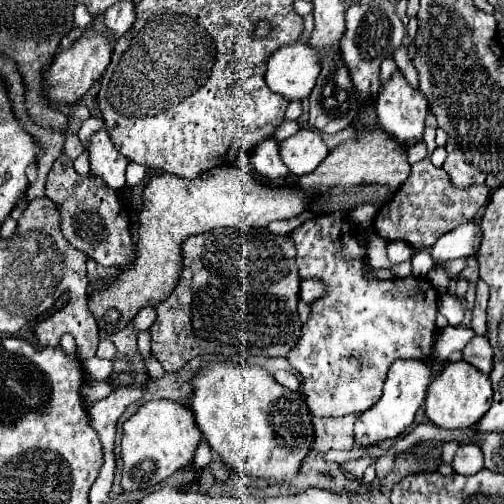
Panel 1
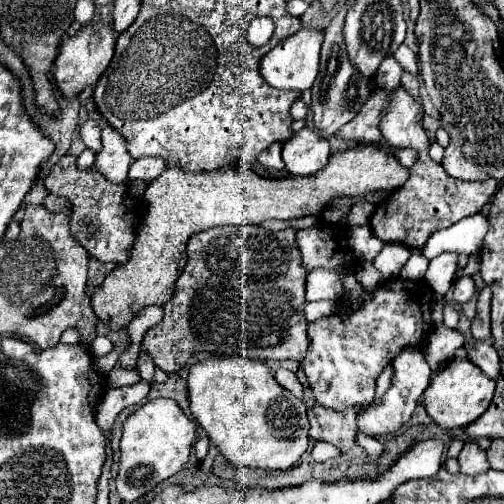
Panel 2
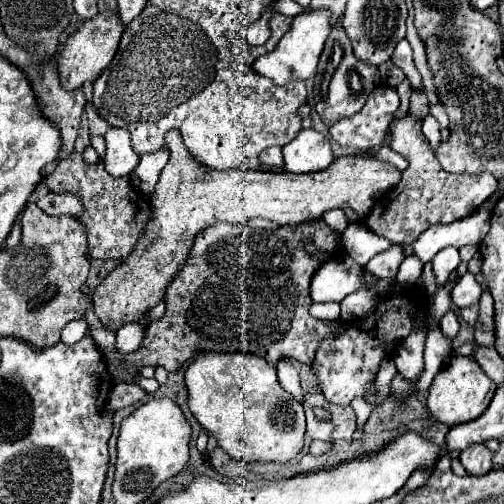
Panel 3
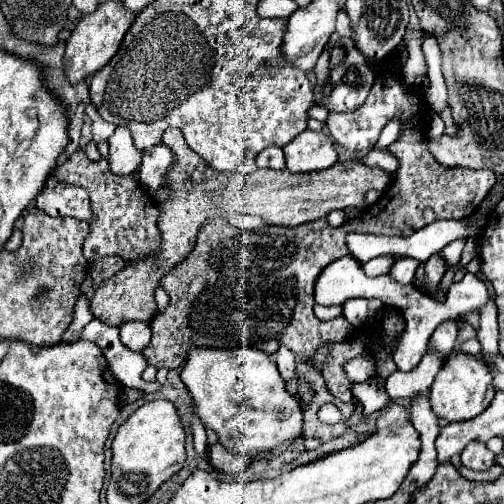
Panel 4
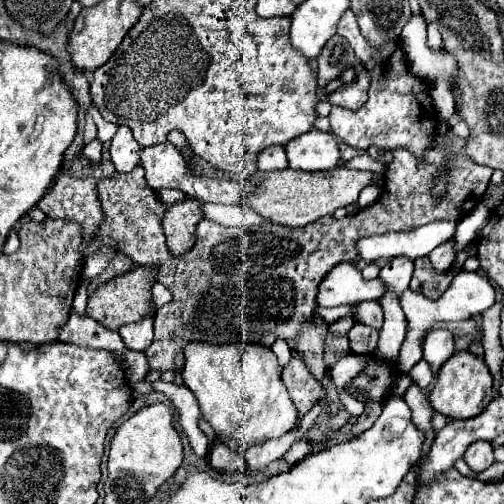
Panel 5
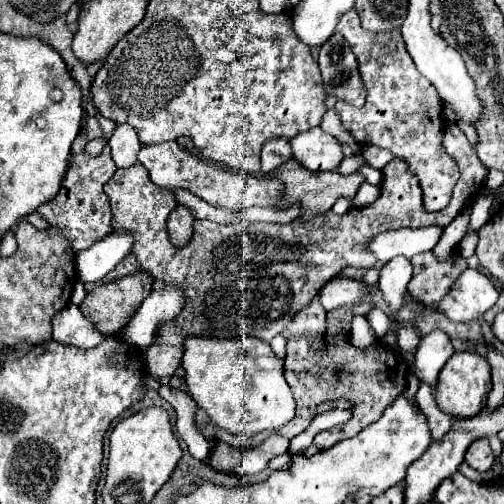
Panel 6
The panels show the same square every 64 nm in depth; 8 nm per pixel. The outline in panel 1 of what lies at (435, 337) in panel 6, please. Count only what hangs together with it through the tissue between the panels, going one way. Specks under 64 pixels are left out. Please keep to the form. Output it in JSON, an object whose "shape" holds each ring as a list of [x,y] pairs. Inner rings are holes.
{"shape":[[[444,292],[438,298],[438,312],[448,318],[450,326],[458,326],[462,322],[462,318],[464,318],[464,304],[454,294]]]}

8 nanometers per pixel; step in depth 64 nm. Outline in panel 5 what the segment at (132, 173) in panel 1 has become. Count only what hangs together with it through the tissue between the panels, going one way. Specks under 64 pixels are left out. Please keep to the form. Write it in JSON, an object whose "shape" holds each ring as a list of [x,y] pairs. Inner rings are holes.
{"shape":[[[168,142],[142,148],[140,166],[144,166],[144,172],[146,172],[144,178],[152,190],[176,188],[176,190],[186,192],[188,196],[196,196],[202,202],[214,202],[214,204],[240,204],[244,198],[244,186],[238,184],[238,180],[228,180],[228,178],[218,180],[218,178],[206,178],[206,176],[192,174],[190,166],[184,162],[182,154]]]}

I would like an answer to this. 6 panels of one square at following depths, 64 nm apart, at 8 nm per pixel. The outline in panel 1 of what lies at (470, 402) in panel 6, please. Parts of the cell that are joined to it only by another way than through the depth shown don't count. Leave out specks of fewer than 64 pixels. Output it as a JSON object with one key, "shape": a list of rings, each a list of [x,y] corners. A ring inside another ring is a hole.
{"shape":[[[460,360],[446,364],[444,370],[430,382],[426,392],[426,416],[430,422],[444,430],[464,430],[478,424],[478,420],[488,412],[492,404],[492,384],[488,374],[472,368],[468,362]]]}

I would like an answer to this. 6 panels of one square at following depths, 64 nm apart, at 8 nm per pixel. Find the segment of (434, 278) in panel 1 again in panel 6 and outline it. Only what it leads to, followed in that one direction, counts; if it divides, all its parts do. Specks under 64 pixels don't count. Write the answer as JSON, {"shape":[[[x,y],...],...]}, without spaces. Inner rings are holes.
{"shape":[[[488,196],[488,198],[480,198],[476,206],[472,206],[472,214],[470,214],[470,224],[466,228],[466,234],[468,232],[478,232],[478,228],[482,228],[488,218],[490,218],[490,206],[492,206],[492,200],[494,196]]]}

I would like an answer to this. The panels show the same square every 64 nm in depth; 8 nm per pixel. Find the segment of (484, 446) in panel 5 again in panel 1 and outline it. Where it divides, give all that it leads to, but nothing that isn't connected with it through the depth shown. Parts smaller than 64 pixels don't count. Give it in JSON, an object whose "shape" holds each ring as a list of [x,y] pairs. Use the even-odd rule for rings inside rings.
{"shape":[[[460,444],[454,454],[452,468],[458,474],[476,474],[484,468],[484,456],[476,444]]]}

